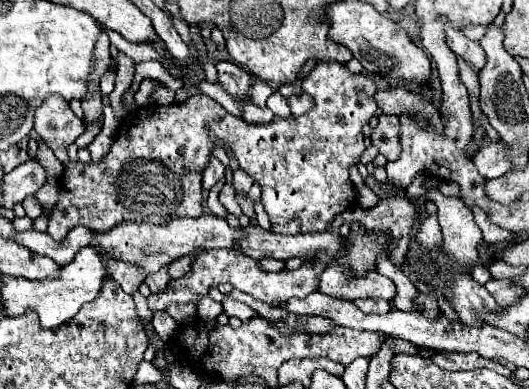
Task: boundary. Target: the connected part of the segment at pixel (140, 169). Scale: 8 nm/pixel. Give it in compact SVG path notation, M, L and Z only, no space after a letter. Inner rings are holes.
M320 61L316 63L316 67L306 75L306 79L302 81L302 89L304 93L312 95L314 101L316 101L316 107L312 111L308 111L306 115L302 117L288 117L288 119L274 119L272 125L248 125L244 119L234 119L234 115L230 115L228 111L222 111L222 105L214 103L214 99L202 95L202 93L196 93L194 97L190 97L186 103L174 103L174 105L168 105L168 107L160 107L160 105L146 105L144 109L134 109L130 111L122 121L120 121L120 127L118 127L118 137L116 141L112 143L110 147L110 155L106 155L98 165L92 165L92 163L72 163L67 155L68 146L75 142L75 140L84 133L85 125L84 122L79 119L71 110L69 103L61 97L48 97L46 101L42 102L42 105L36 109L36 115L34 115L34 131L45 141L48 147L53 151L56 158L64 166L65 175L63 179L59 179L58 182L60 187L60 199L58 199L58 205L52 209L50 213L50 221L48 221L48 229L46 233L54 239L54 241L62 241L70 229L78 227L78 225L84 225L88 227L90 231L94 233L106 233L110 229L114 229L116 225L120 225L122 221L136 221L136 223L154 223L154 225L162 225L162 223L168 223L170 219L176 219L176 217L200 217L202 215L202 189L200 189L200 179L202 179L202 171L204 171L204 165L210 163L210 157L212 157L212 149L216 147L216 143L210 139L210 133L216 135L220 141L224 141L232 155L236 157L240 169L258 181L260 189L262 189L262 205L270 217L270 223L276 225L286 225L294 219L298 219L302 223L302 233L314 233L314 231L326 231L328 229L328 223L342 211L346 211L348 207L352 207L356 203L356 189L350 181L350 167L356 165L360 161L360 155L364 153L364 135L362 135L362 125L370 121L370 117L374 115L374 111L378 109L378 105L374 103L374 93L376 93L376 83L372 77L368 75L354 75L350 73L344 65L340 63L332 63L332 61Z

